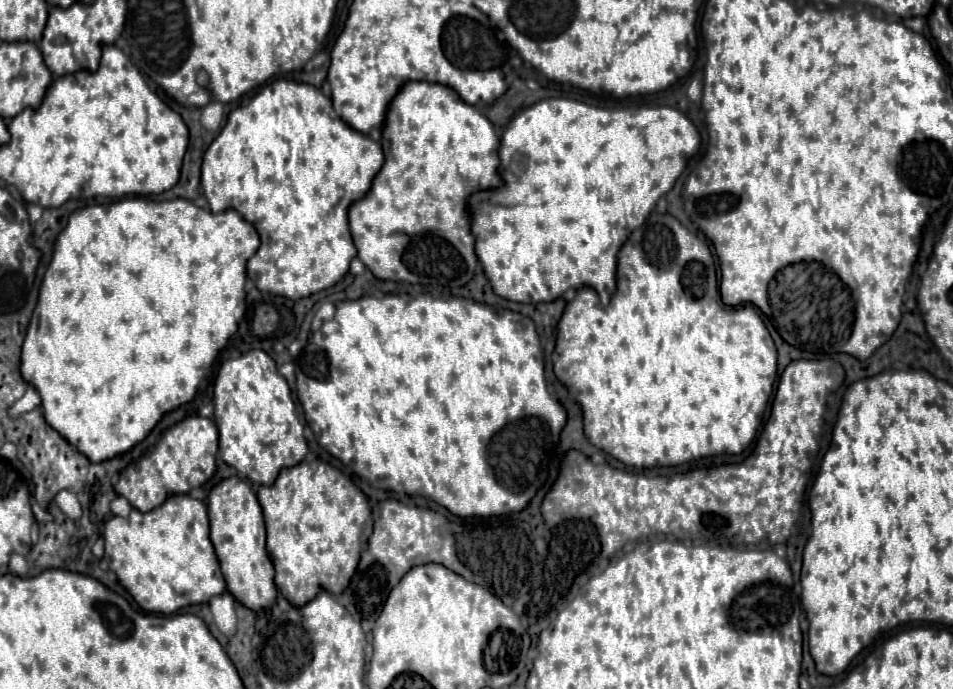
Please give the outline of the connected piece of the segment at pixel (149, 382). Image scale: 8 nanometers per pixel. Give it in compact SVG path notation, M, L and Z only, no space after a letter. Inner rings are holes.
M133 196L105 206L97 204L75 210L55 240L53 258L41 280L39 300L21 346L21 376L25 382L37 388L47 424L55 428L65 440L69 440L69 444L73 444L79 452L83 452L91 462L103 462L131 450L137 442L141 442L165 412L193 400L197 386L211 368L217 352L225 348L229 336L237 330L239 320L245 316L245 264L257 252L257 248L259 234L255 232L253 224L243 220L235 210L213 214L185 198L155 202Z

